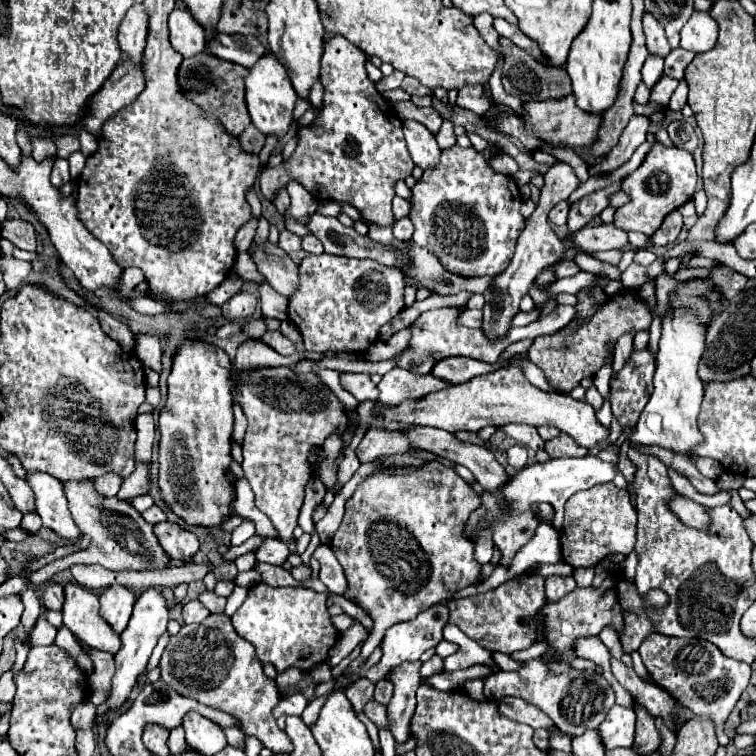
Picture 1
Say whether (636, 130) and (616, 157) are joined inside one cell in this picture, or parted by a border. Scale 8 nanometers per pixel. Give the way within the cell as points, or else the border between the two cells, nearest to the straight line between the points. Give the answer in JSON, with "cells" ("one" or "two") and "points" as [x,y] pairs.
{"cells":"one","points":[[625,141]]}

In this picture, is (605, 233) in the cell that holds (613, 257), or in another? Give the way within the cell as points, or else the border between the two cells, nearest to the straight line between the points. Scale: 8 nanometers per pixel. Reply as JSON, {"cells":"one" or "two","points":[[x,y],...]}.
{"cells":"two","points":[[588,253],[611,251],[617,249],[624,251]]}

